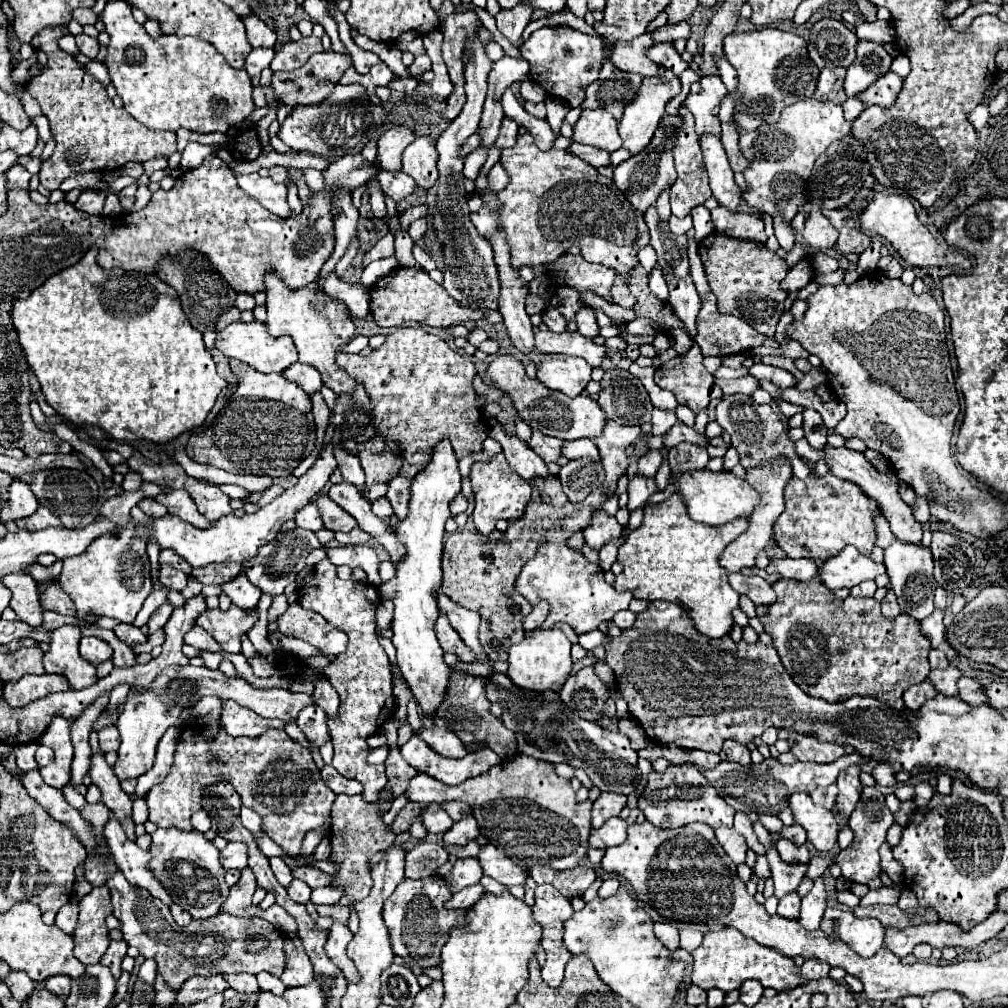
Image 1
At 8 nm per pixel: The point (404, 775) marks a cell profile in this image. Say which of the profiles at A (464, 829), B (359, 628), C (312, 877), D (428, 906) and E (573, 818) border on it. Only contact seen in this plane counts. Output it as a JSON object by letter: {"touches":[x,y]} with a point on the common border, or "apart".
{"A":"apart","B":{"touches":[385,773]},"C":"apart","D":"apart","E":{"touches":[410,781]}}

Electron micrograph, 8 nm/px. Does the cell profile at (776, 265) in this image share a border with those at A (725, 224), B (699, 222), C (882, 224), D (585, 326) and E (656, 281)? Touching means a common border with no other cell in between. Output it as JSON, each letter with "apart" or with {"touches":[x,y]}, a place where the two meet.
{"A":{"touches":[738,238]},"B":{"touches":[705,236]},"C":"apart","D":"apart","E":"apart"}

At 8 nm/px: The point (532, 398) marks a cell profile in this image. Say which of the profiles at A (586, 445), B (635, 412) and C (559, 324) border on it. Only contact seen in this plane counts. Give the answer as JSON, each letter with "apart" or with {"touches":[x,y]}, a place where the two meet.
{"A":{"touches":[580,438]},"B":{"touches":[602,409]},"C":"apart"}

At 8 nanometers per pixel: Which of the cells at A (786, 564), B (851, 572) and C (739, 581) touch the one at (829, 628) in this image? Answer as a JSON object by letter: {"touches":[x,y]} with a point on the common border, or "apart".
{"A":{"touches":[798,580]},"B":{"touches":[824,584]},"C":{"touches":[774,601]}}

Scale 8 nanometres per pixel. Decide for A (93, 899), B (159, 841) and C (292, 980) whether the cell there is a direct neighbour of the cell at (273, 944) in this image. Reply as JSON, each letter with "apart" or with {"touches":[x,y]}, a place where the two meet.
{"A":{"touches":[110,897]},"B":{"touches":[207,918]},"C":{"touches":[284,954]}}

